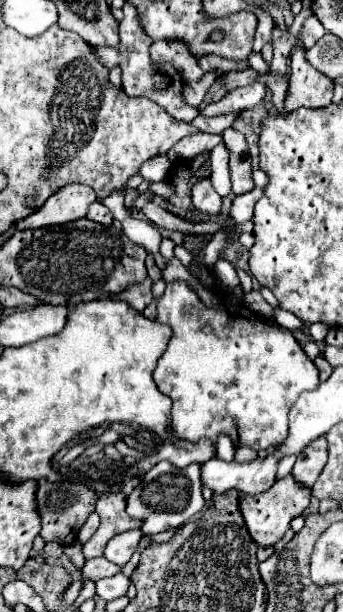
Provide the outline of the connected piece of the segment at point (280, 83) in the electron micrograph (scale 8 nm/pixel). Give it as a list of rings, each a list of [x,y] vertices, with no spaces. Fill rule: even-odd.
[[[267,74],[261,82],[265,82],[271,90],[273,90],[273,104],[277,108],[280,114],[288,113],[284,107],[285,92],[287,92],[287,76],[285,78],[275,78],[273,74]]]

